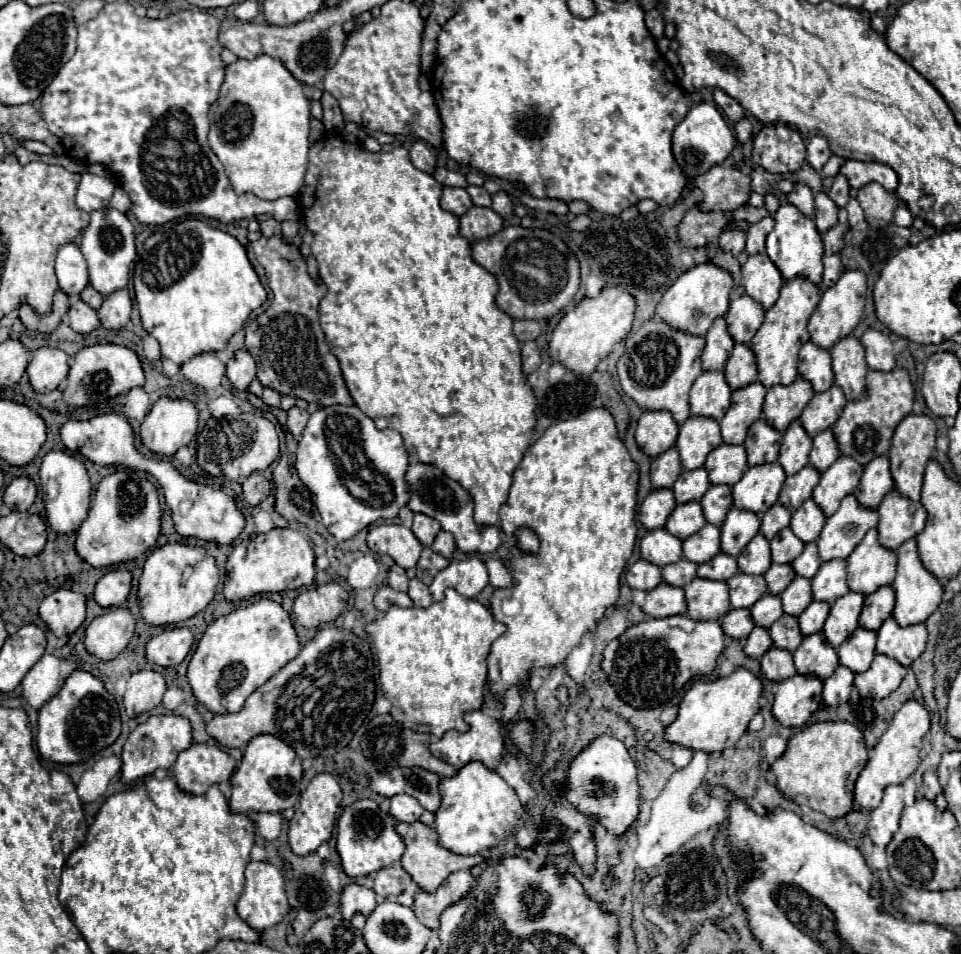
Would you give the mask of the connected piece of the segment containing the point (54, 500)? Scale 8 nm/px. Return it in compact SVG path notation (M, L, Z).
M51 451L43 457L41 469L39 469L39 481L45 493L43 503L45 503L49 527L59 535L69 535L77 531L91 507L91 481L85 465L67 451Z

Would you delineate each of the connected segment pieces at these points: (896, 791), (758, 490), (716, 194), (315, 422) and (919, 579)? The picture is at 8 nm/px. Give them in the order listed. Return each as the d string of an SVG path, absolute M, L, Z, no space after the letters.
M889 785L885 789L881 805L875 811L871 811L869 837L881 849L885 849L889 845L895 831L899 829L899 817L901 817L901 811L903 811L901 791L903 791L901 785Z
M779 463L749 467L747 473L733 485L733 505L751 513L765 513L777 503L785 481L785 471Z
M716 165L689 183L705 195L701 211L735 211L749 203L751 177L737 165L733 165L731 171L725 165Z
M333 405L321 407L311 417L307 427L303 429L303 437L297 445L295 453L295 469L299 479L313 493L315 505L321 513L323 525L337 541L347 541L361 529L369 527L379 519L397 517L399 509L407 505L409 493L405 489L405 469L407 469L407 451L403 447L403 439L395 429L377 429L375 423L357 407Z
M915 539L905 541L899 549L897 549L897 575L893 581L893 591L895 591L895 609L893 609L893 619L897 621L897 625L901 627L909 627L915 623L923 623L941 603L943 597L943 587L939 583L937 577L933 577L919 559L917 553L917 543Z

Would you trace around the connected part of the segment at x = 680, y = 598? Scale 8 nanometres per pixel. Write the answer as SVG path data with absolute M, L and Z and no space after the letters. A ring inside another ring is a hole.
M661 583L655 589L647 591L647 601L641 609L643 609L643 613L647 613L649 617L655 617L655 619L671 617L671 615L685 615L687 613L685 593L681 587Z

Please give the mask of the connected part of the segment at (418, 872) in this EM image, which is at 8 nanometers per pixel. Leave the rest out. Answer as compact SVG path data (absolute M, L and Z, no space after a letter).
M421 821L415 823L397 823L395 831L401 835L403 843L405 843L405 853L401 857L401 865L403 869L411 875L411 879L425 891L433 893L433 889L437 889L437 885L441 885L441 881L445 881L445 877L449 877L449 873L453 871L461 871L461 869L471 869L473 865L479 865L483 861L481 855L473 855L473 857L465 857L465 855L457 855L449 849L443 849L441 845L437 845L437 831L429 825L423 825Z

